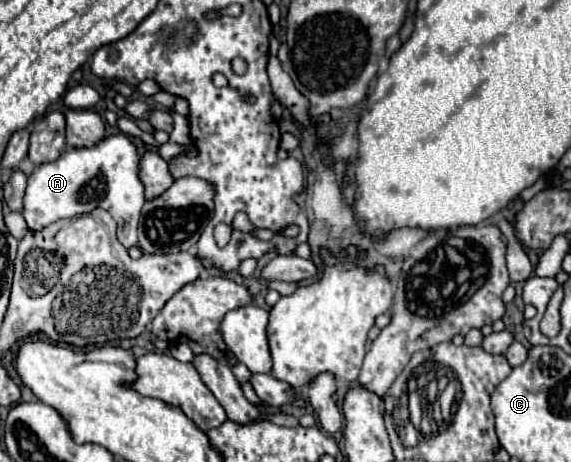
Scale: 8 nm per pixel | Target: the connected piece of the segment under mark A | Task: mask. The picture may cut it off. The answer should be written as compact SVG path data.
M122 133L102 139L94 147L66 149L56 161L42 163L28 177L24 195L24 219L28 229L40 231L46 225L74 215L84 215L96 207L106 209L118 223L118 239L130 249L136 245L136 227L144 205L144 187L138 179L138 153Z

